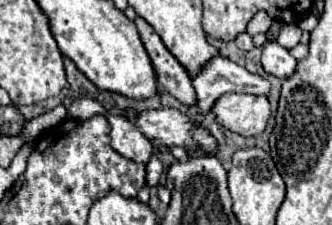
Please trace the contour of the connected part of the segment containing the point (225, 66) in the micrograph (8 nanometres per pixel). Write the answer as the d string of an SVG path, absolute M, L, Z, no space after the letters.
M224 57L208 59L202 69L192 79L198 93L198 121L208 113L214 101L226 93L248 93L248 95L268 95L270 83L254 73L248 73L244 67L232 63Z

